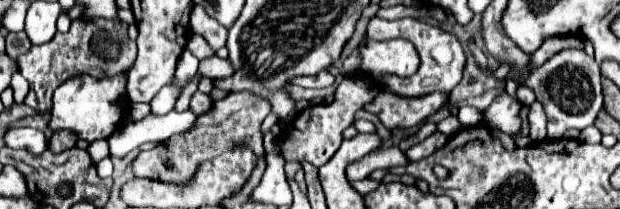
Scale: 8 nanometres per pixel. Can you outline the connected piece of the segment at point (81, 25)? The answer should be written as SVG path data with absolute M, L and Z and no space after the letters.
M76 20L72 22L70 32L56 34L50 42L32 46L30 52L18 58L20 74L28 80L30 92L24 100L36 112L50 110L52 92L68 78L78 72L88 72L90 76L116 76L116 72L124 72L132 68L136 60L136 42L128 38L128 24L120 20Z

